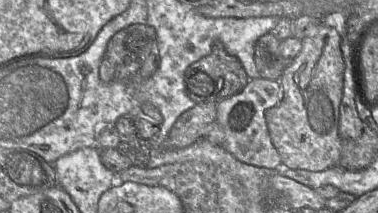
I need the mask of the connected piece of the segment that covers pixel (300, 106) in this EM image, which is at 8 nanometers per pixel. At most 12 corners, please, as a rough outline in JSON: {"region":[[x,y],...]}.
{"region":[[324,18],[265,120],[283,167],[338,165],[345,70]]}

